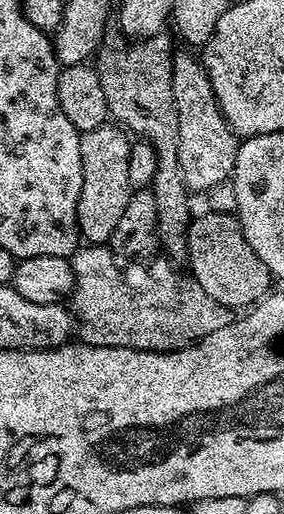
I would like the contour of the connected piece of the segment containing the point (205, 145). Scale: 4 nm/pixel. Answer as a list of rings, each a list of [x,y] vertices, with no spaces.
[[[175,53],[172,64],[172,96],[176,96],[176,116],[180,116],[180,172],[186,181],[186,188],[191,192],[209,192],[216,187],[231,181],[240,139],[222,114],[220,104],[216,100],[216,92],[212,92],[212,84],[208,80],[206,70],[201,61],[190,54]]]

